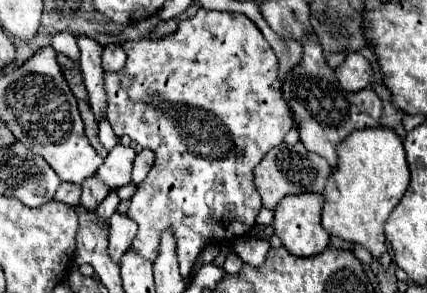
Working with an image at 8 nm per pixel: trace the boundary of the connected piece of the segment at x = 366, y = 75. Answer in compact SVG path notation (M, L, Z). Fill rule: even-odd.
M350 53L346 61L336 69L336 75L346 91L360 91L370 85L374 69L372 63L364 59L360 53Z

